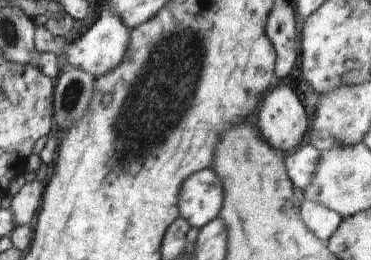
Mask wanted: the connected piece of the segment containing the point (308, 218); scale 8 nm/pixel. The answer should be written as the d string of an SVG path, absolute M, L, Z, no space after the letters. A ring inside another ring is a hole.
M309 200L301 204L300 216L306 228L325 244L343 219L337 212Z

